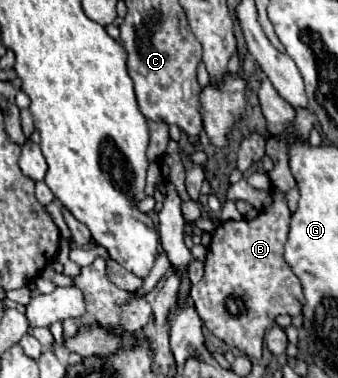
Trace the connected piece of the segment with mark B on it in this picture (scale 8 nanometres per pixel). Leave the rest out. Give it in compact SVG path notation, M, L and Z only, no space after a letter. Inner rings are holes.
M274 192L272 206L260 212L258 218L222 222L212 234L204 276L190 290L190 298L204 326L218 340L256 360L262 356L264 332L276 324L276 316L296 316L304 306L300 280L282 256L288 224L290 210L286 206L286 196L280 192Z

